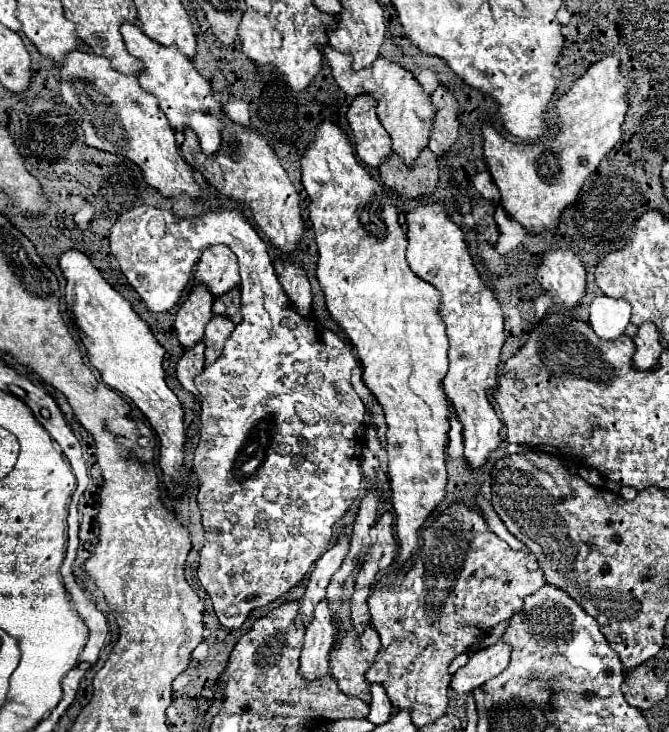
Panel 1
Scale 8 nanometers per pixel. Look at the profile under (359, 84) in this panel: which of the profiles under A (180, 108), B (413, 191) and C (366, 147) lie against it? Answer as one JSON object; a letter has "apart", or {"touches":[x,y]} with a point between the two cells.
{"A":"apart","B":{"touches":[404,160]},"C":{"touches":[378,116]}}

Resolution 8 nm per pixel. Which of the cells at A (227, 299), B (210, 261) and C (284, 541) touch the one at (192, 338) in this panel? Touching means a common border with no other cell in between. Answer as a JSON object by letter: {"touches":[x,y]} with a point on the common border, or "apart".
{"A":{"touches":[212,306]},"B":{"touches":[206,287]},"C":{"touches":[178,304]}}

